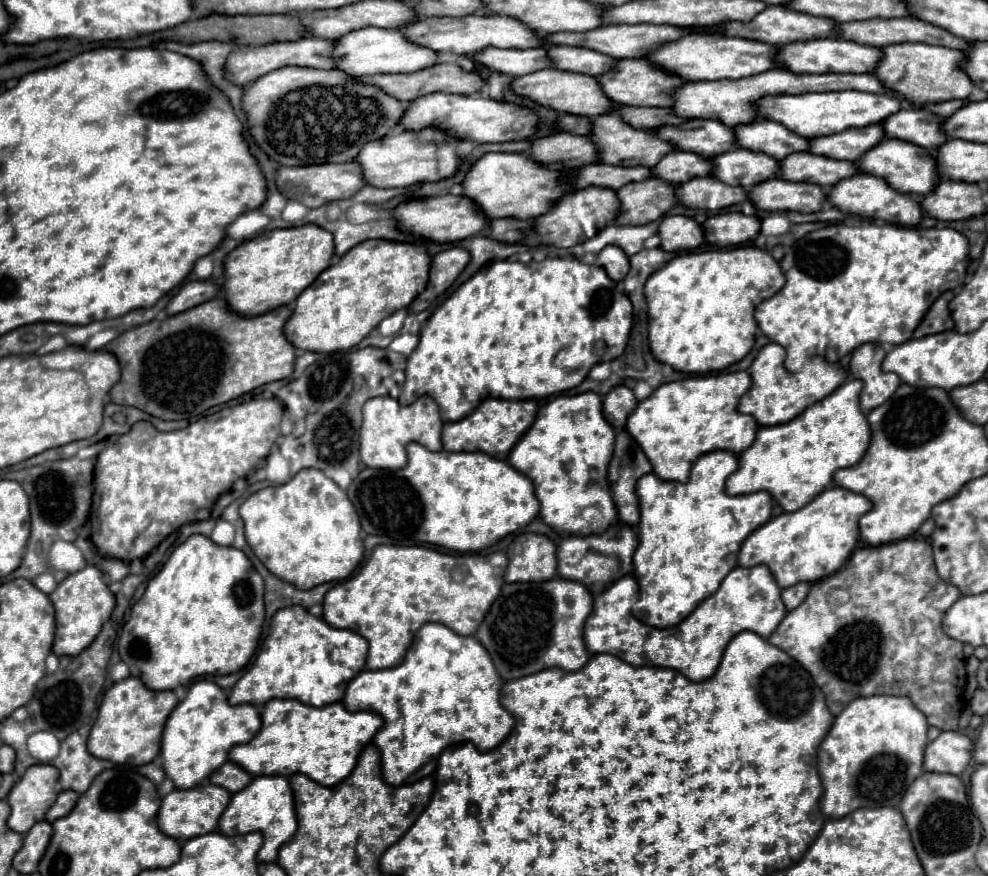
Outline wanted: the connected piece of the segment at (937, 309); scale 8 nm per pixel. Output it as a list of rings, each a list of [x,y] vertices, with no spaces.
[[[945,292],[945,294],[941,294],[941,298],[937,298],[937,302],[929,308],[925,318],[921,320],[921,324],[913,332],[913,338],[939,334],[939,332],[945,332],[945,330],[949,330],[953,326],[951,314],[949,314],[949,308],[947,308],[951,298],[953,298],[953,292]]]

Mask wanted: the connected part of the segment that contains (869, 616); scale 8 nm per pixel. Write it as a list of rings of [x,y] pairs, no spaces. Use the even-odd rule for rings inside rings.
[[[905,538],[885,546],[857,548],[847,564],[829,578],[815,582],[801,606],[787,612],[769,642],[795,658],[815,680],[827,700],[827,708],[837,716],[853,698],[893,694],[907,696],[927,716],[927,722],[941,730],[957,730],[963,692],[967,684],[963,644],[949,638],[941,628],[941,618],[959,598],[959,590],[941,582],[933,566],[929,542],[921,538]],[[839,592],[847,592],[847,600],[839,602]]]

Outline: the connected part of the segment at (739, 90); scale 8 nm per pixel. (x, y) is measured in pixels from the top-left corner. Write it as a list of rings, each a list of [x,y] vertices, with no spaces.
[[[769,70],[739,80],[713,80],[713,82],[689,82],[675,92],[677,114],[683,118],[711,118],[723,120],[727,126],[751,124],[759,120],[759,100],[779,94],[805,94],[805,92],[829,92],[829,90],[861,90],[873,94],[895,94],[881,84],[873,74],[793,74],[791,70]]]

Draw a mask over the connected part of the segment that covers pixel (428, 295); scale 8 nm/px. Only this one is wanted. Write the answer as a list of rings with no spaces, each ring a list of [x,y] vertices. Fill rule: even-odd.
[[[453,246],[449,250],[435,254],[431,262],[431,272],[429,272],[429,286],[423,294],[419,294],[413,300],[413,304],[409,306],[409,312],[427,310],[437,300],[437,296],[441,296],[455,282],[455,278],[465,270],[469,260],[471,260],[471,254],[459,246]]]

